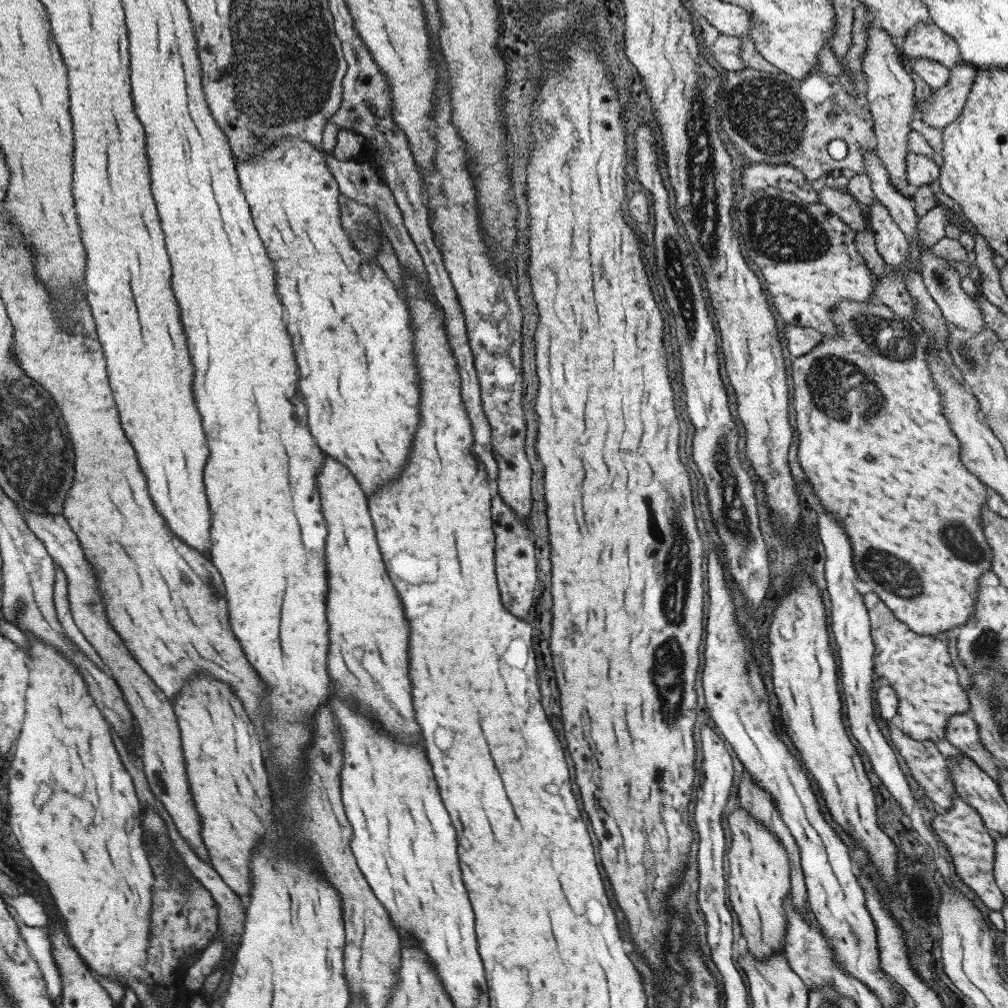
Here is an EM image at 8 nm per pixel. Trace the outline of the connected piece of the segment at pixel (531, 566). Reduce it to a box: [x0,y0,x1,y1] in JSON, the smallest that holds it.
[490,492,536,620]

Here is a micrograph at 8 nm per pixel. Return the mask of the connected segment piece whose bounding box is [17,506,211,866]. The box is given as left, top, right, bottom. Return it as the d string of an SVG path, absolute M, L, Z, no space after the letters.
M19 508L27 528L42 542L53 564L61 568L67 581L67 602L75 626L91 644L97 656L111 670L112 679L122 692L122 697L139 729L141 737L141 763L149 791L171 817L177 832L185 839L189 848L210 865L208 854L200 837L200 820L193 806L193 797L189 793L189 784L185 776L183 753L181 753L181 735L175 723L175 717L168 698L153 684L143 669L133 660L119 635L110 627L104 614L100 593L96 589L92 570L84 559L75 533L70 530L62 515L55 513L37 514Z

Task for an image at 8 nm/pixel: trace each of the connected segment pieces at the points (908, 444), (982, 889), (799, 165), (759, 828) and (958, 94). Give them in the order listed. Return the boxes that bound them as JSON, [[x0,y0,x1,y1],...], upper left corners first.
[[791,299,991,635],[929,797,1004,911],[716,46,876,181],[727,806,790,960],[914,64,976,128]]

